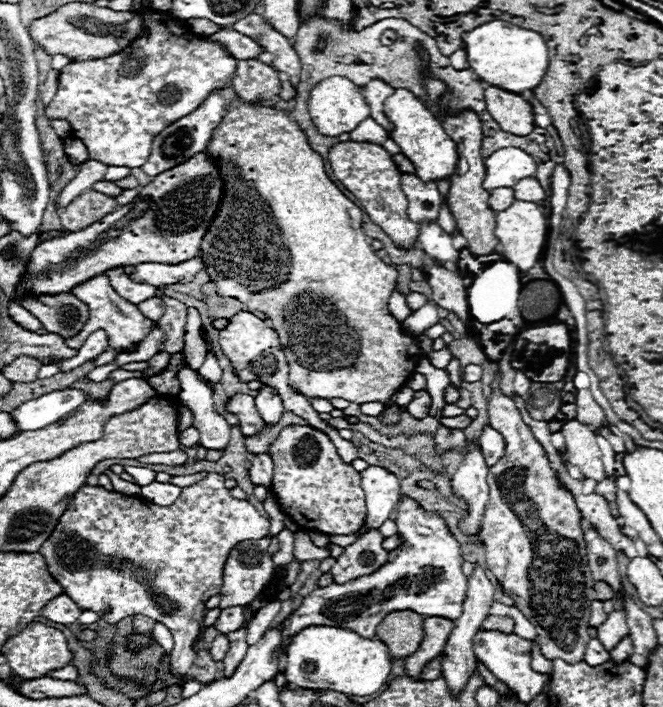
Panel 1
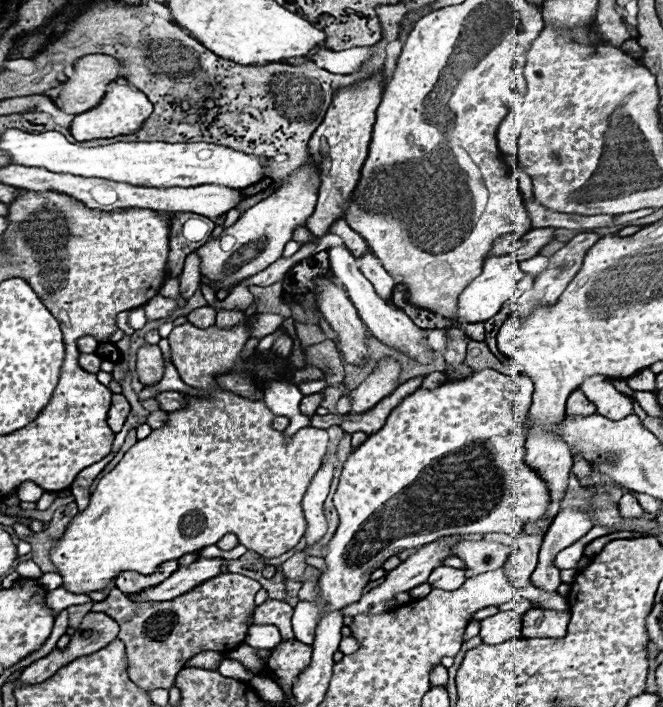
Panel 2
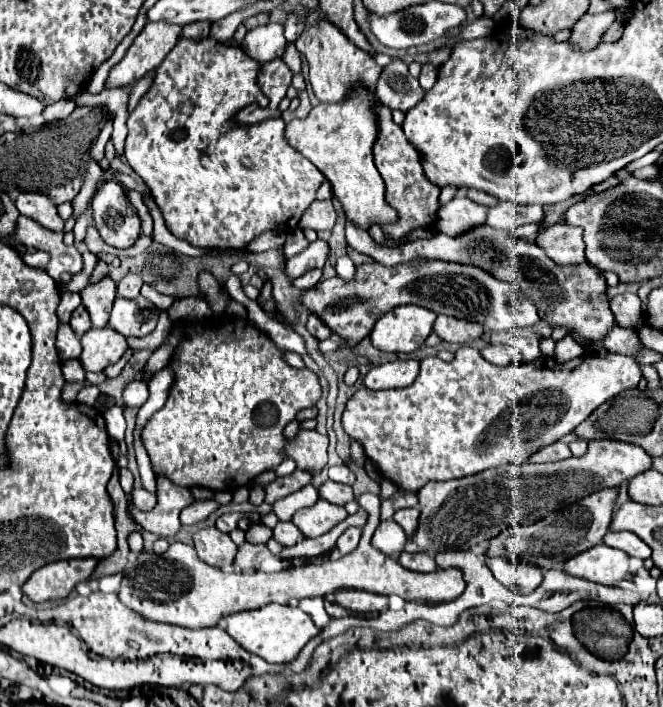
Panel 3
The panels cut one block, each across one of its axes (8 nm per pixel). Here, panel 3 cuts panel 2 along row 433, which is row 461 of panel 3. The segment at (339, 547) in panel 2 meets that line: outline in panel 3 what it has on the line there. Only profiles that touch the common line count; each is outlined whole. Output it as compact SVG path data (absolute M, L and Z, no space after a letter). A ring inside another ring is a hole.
M462 346L452 362L424 358L420 362L418 378L408 388L388 392L360 388L346 404L342 426L352 440L362 442L366 456L378 464L384 478L404 490L420 490L428 480L452 480L478 474L500 464L524 464L536 450L572 432L600 404L616 398L624 390L636 388L642 378L638 362L620 354L608 354L604 358L596 354L582 354L580 358L558 364L554 358L518 362L514 346L505 346L505 352L514 358L512 366L494 366L470 346Z

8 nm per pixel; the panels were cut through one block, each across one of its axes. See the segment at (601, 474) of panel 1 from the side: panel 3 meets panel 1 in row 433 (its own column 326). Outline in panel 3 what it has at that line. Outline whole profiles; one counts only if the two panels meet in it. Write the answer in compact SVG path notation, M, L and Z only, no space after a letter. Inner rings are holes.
M362 494L358 498L362 510L368 512L368 522L364 526L364 536L360 538L358 550L340 560L324 562L324 564L306 564L298 568L280 570L274 574L254 572L250 576L236 572L222 572L206 562L198 560L196 550L192 546L174 542L164 554L140 552L136 556L134 568L122 578L122 586L118 598L124 606L134 610L144 620L182 626L182 628L206 628L216 626L218 620L226 614L262 608L266 604L290 604L308 596L326 596L340 588L356 588L368 590L376 594L398 594L404 600L426 600L426 602L446 602L458 598L466 590L464 574L458 568L436 570L430 574L412 572L398 564L398 560L378 552L370 546L370 538L380 522L380 498L376 494Z

